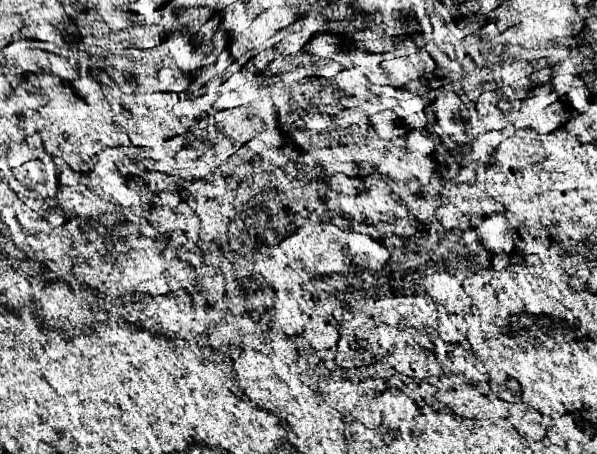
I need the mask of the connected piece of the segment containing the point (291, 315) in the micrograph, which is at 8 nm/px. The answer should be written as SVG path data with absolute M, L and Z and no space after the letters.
M278 297L274 303L274 319L286 335L298 335L308 321L308 313L298 307L296 299Z

